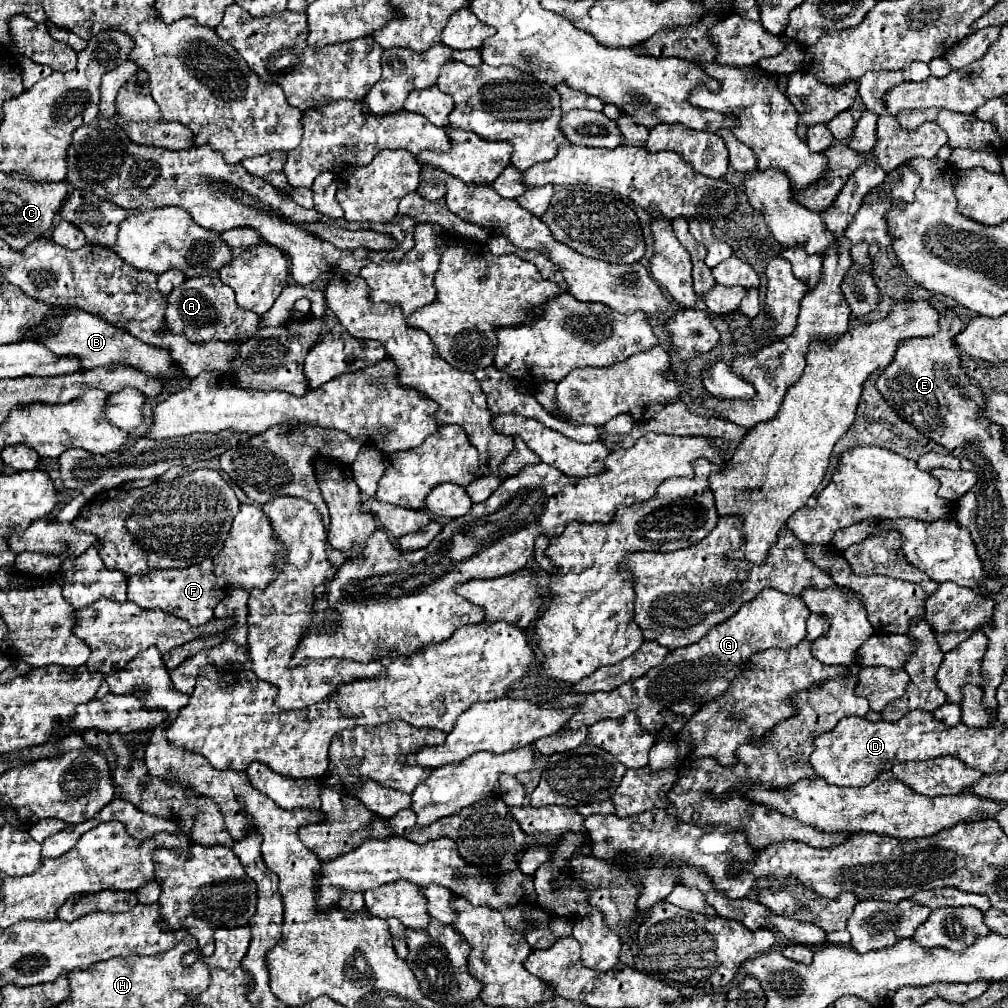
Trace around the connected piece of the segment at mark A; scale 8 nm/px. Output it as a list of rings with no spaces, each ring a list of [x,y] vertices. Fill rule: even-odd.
[[[213,273],[211,277],[195,277],[187,279],[183,285],[167,295],[167,309],[165,309],[165,331],[185,335],[189,341],[231,341],[239,337],[243,343],[249,337],[255,337],[261,329],[261,315],[249,313],[235,303],[235,293],[231,287],[219,281],[219,275]]]

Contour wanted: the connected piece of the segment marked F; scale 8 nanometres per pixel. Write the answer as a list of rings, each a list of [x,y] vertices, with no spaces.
[[[205,559],[189,569],[157,569],[147,575],[127,579],[127,599],[143,609],[161,609],[175,617],[189,621],[191,625],[209,623],[215,617],[215,607],[223,599],[223,591],[217,587],[213,573],[213,559]]]

